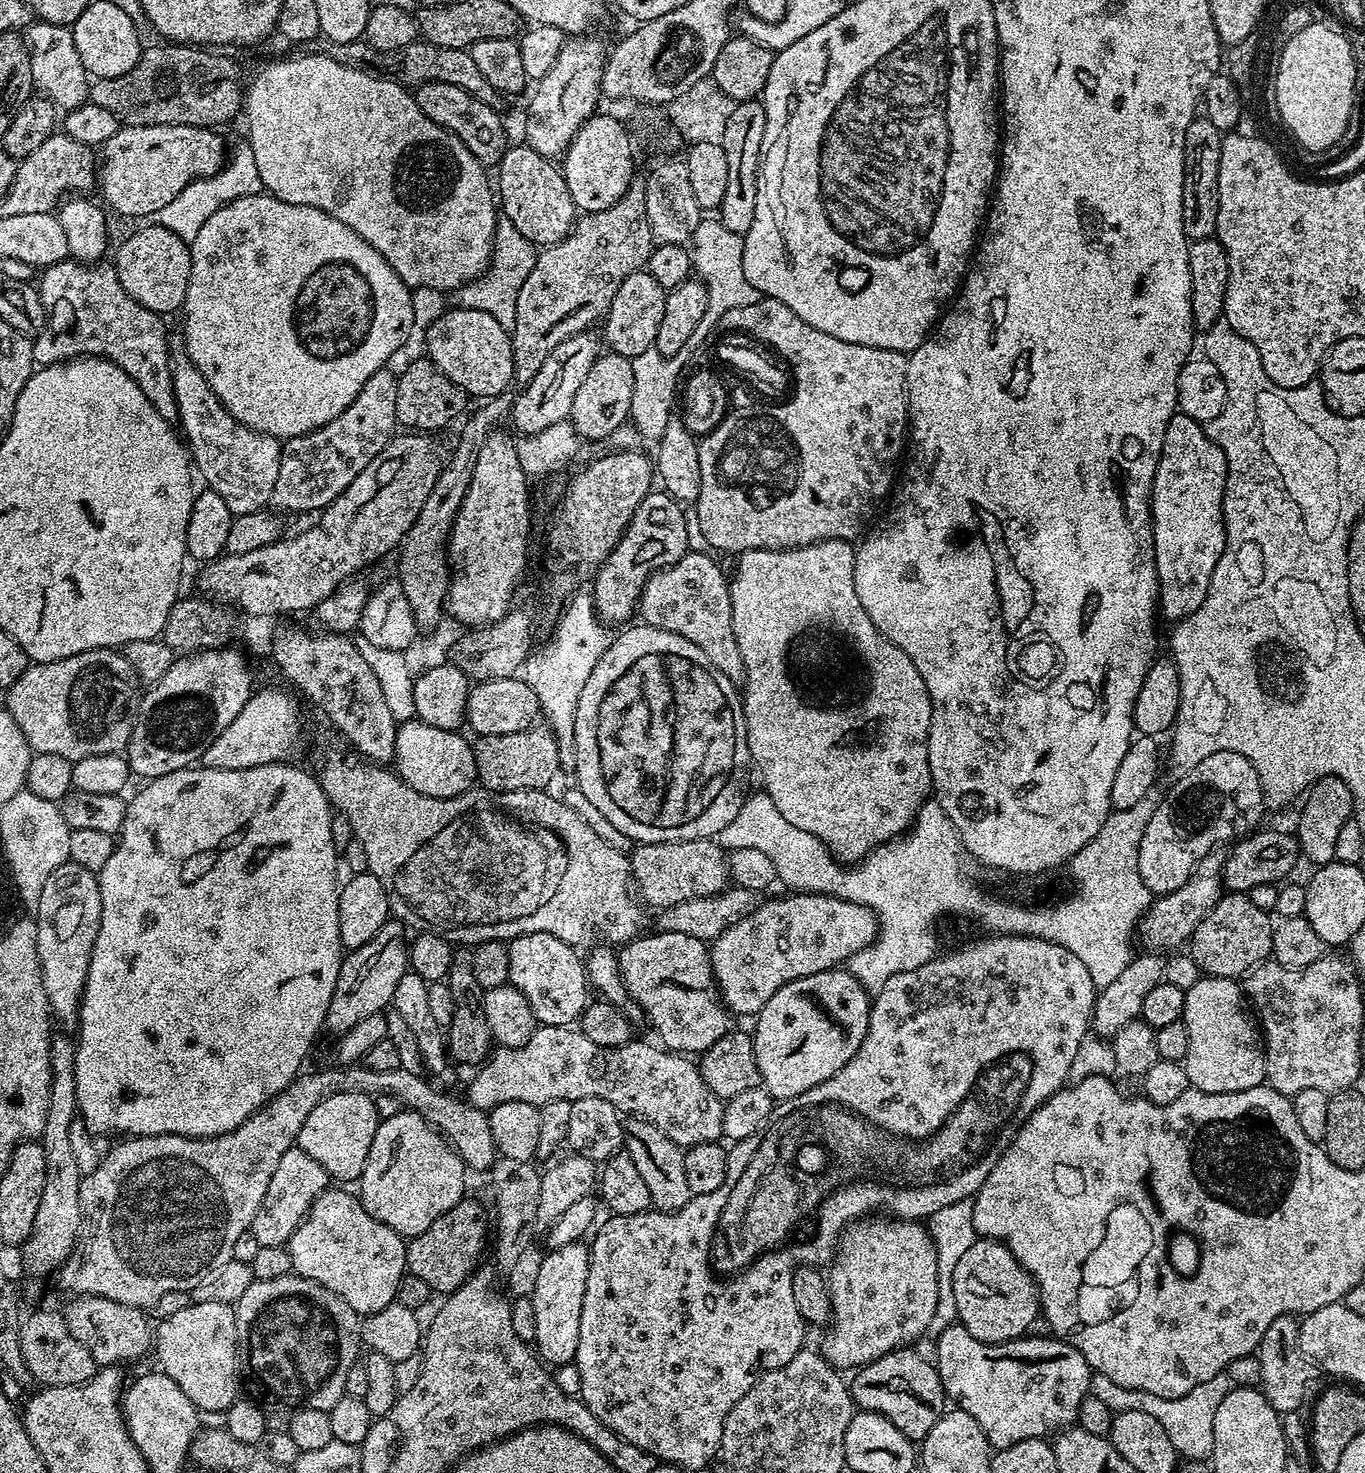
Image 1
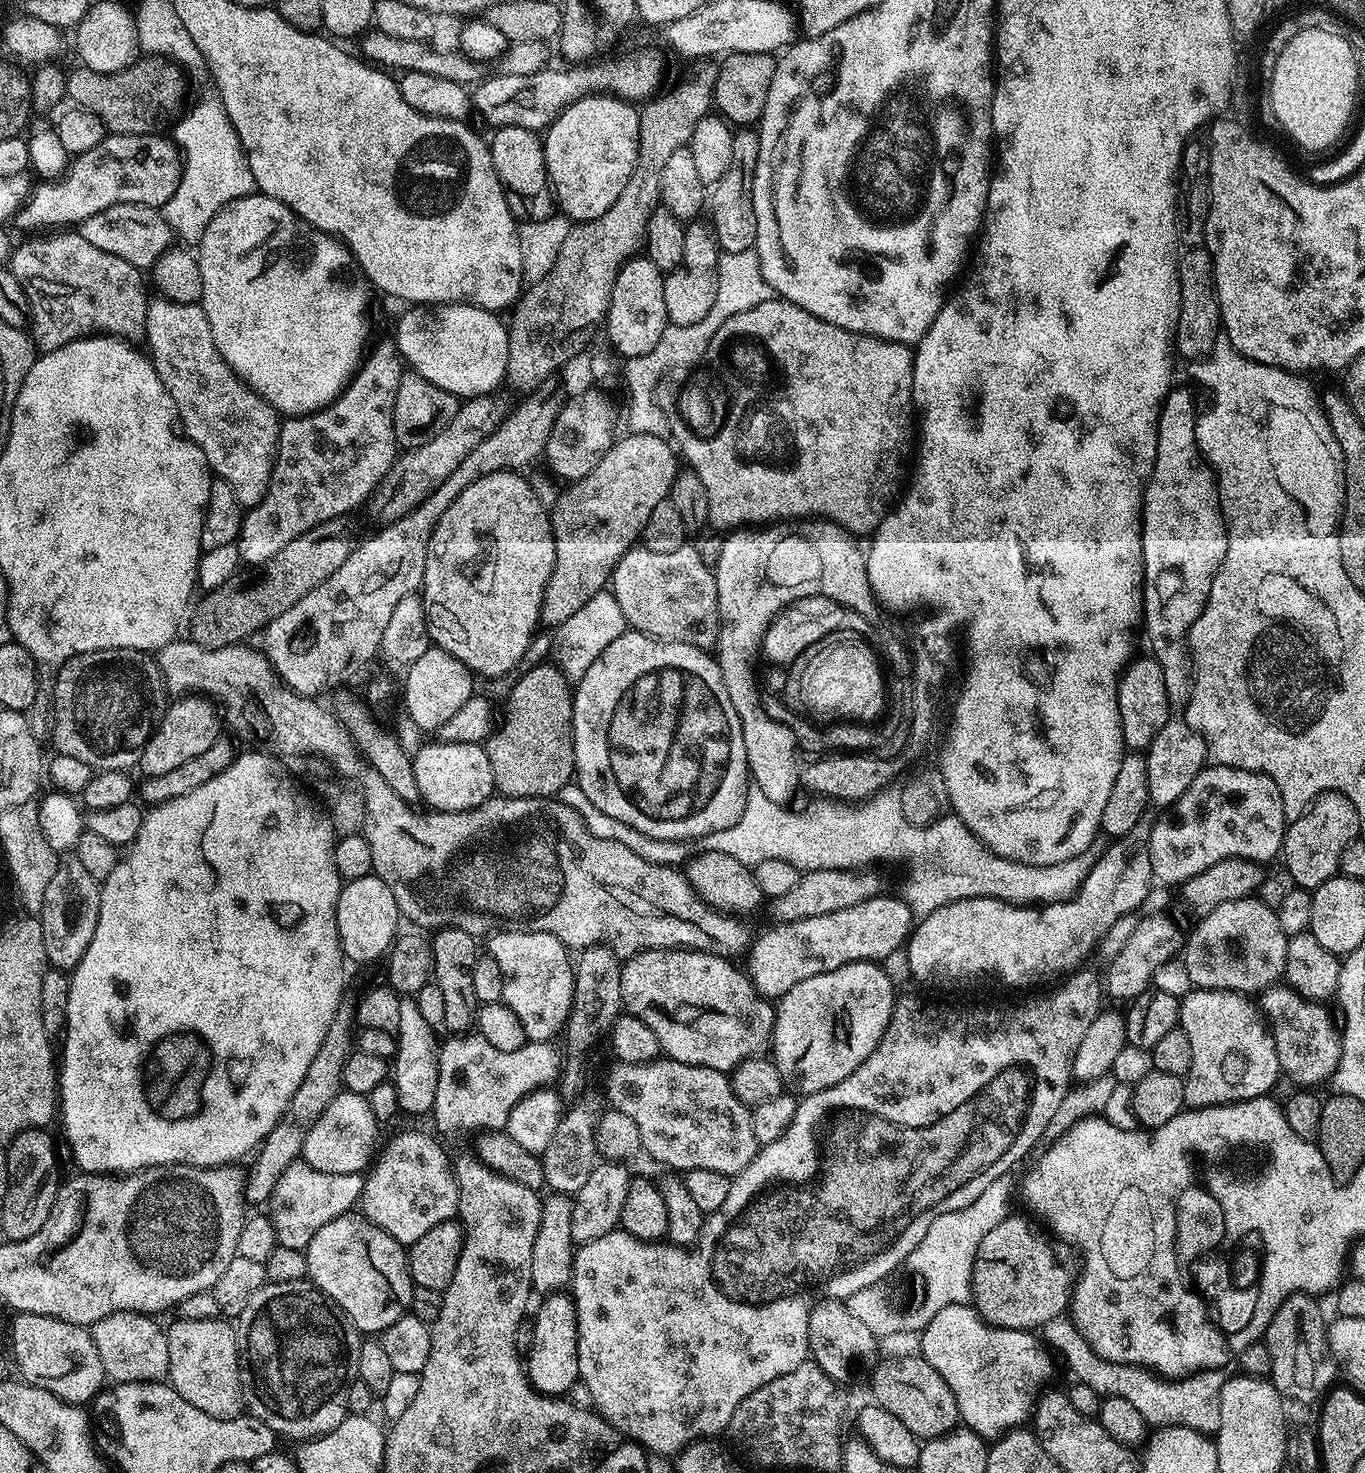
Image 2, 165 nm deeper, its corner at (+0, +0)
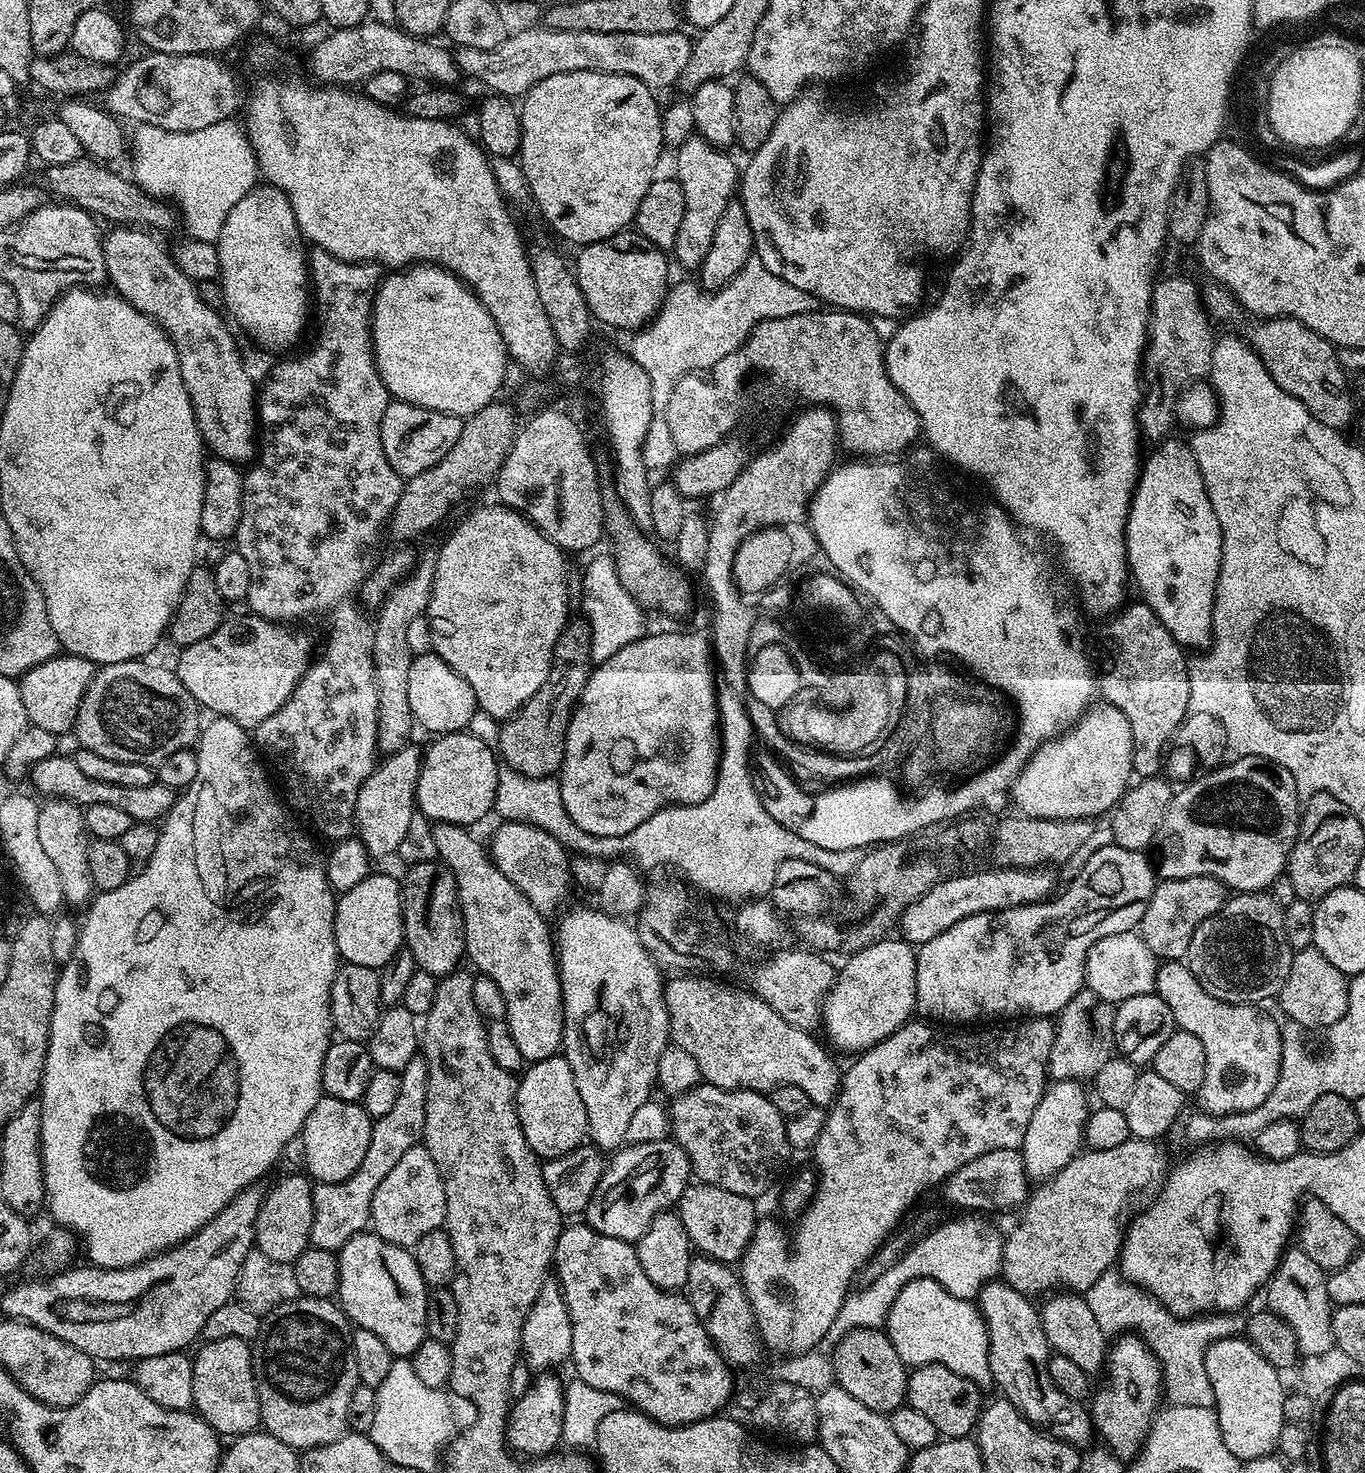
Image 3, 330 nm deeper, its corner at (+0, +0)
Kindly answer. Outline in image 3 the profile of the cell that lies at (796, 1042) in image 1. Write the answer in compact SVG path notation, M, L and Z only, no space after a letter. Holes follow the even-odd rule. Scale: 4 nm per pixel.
M885 938L866 946L861 952L853 952L836 974L831 990L824 998L822 1029L828 1035L827 1043L837 1053L859 1054L873 1048L875 1044L894 1034L901 1026L909 1023L916 1012L916 948L903 938Z

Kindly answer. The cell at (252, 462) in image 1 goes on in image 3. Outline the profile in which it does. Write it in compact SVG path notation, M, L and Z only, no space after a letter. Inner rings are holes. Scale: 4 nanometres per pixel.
M116 226L111 230L109 236L107 233L103 237L104 261L111 287L115 295L150 317L170 338L178 354L182 382L190 394L200 439L207 451L237 466L255 461L258 455L258 384L244 369L236 340L224 325L225 317L202 302L198 284L179 269L169 249L164 249L151 231L139 226Z

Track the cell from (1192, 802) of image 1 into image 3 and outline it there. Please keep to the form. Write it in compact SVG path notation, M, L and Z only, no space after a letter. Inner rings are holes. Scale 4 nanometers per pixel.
M1238 756L1206 774L1201 780L1196 778L1185 783L1173 795L1166 818L1162 818L1162 826L1158 826L1154 841L1157 856L1154 871L1157 877L1169 880L1209 876L1221 880L1225 888L1236 894L1271 889L1274 878L1285 875L1288 856L1300 829L1302 797L1296 789L1294 774L1261 756Z

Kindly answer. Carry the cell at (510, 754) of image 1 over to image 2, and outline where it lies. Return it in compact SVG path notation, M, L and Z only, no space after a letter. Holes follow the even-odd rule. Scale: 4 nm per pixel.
M555 663L536 664L529 672L523 672L515 677L516 685L509 690L508 701L504 704L504 717L501 720L499 717L492 735L486 741L490 770L494 770L496 792L505 798L552 798L560 793L562 786L573 783L576 770L572 737L574 684Z

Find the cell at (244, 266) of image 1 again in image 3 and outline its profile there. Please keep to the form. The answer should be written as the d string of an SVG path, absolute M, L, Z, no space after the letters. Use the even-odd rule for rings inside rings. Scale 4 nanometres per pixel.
M267 182L250 189L246 198L242 198L242 202L238 202L238 206L234 206L230 214L226 214L226 226L222 226L222 234L216 239L215 246L220 263L218 279L224 291L227 315L232 315L242 327L249 328L253 338L262 347L295 349L304 327L307 324L309 327L310 324L310 252L304 237L300 235L300 227L294 218L294 210L287 194Z

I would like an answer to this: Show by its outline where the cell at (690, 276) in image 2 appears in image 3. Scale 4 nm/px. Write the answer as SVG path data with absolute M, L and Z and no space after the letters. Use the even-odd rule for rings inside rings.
M693 134L682 145L675 149L676 172L674 178L682 186L682 194L686 194L686 214L682 214L682 223L678 230L678 238L674 238L671 255L684 268L699 269L706 258L710 246L714 242L714 230L718 226L718 218L726 211L726 206L738 192L738 164L728 157L723 148L715 148L698 134Z

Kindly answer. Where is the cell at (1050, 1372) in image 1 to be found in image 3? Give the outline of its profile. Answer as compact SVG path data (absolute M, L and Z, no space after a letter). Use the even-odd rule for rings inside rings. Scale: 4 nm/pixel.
M918 1277L908 1285L902 1286L902 1290L889 1308L886 1331L894 1350L898 1350L898 1358L902 1358L904 1365L941 1364L946 1366L946 1370L954 1370L954 1374L958 1374L963 1380L974 1382L981 1390L993 1387L988 1357L988 1331L979 1307L971 1300L954 1297L938 1282L928 1277Z

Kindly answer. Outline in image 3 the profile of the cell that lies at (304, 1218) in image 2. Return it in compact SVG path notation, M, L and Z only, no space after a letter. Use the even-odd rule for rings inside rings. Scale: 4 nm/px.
M418 1054L406 1062L406 1066L400 1073L402 1087L398 1090L398 1099L395 1100L390 1114L374 1121L372 1133L370 1134L370 1150L366 1150L366 1158L362 1158L362 1166L350 1178L346 1178L337 1184L317 1183L312 1190L314 1198L314 1222L310 1226L310 1244L313 1248L330 1250L336 1252L350 1238L354 1238L360 1232L369 1227L372 1218L372 1203L374 1202L374 1190L378 1190L378 1185L382 1183L382 1178L398 1166L398 1161L402 1159L402 1154L410 1150L424 1138L424 1123L426 1122L426 1090L428 1089L428 1063L423 1055Z

